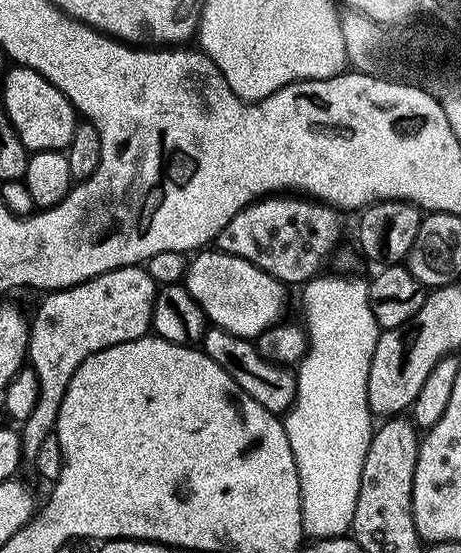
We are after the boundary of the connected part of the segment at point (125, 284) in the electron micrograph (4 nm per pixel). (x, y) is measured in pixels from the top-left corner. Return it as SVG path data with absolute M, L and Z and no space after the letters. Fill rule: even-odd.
M132 266L106 272L100 276L95 276L92 280L75 284L71 288L51 290L44 295L47 297L40 302L39 309L35 312L35 320L33 316L29 324L31 341L27 343L27 355L30 368L36 372L40 392L39 400L36 402L33 412L21 424L24 457L33 458L39 451L41 442L44 442L45 438L54 433L59 407L63 401L65 390L71 381L71 375L75 373L77 366L81 366L81 362L85 362L85 358L89 358L114 344L139 340L148 335L151 328L151 315L155 305L156 291L155 280L147 273L146 267Z

